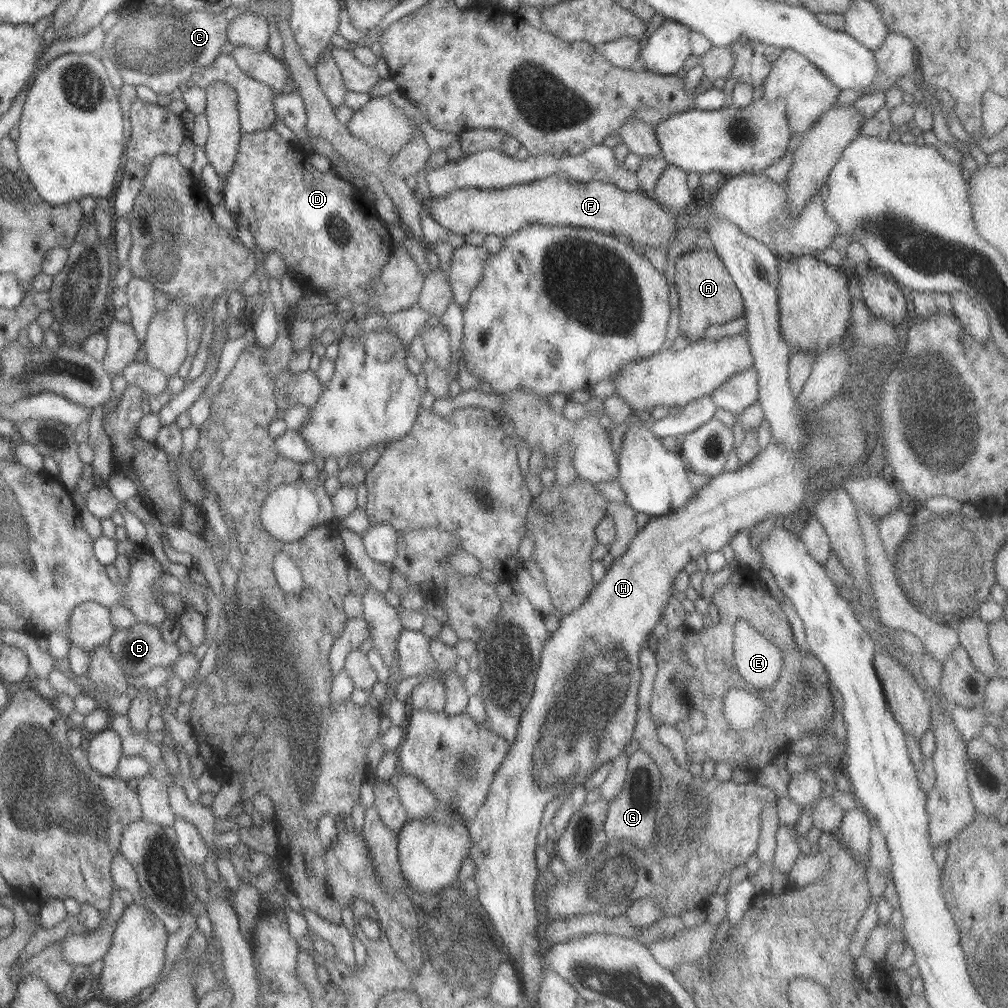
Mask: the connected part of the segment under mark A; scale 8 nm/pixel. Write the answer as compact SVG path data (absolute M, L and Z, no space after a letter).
M700 243L684 251L674 265L673 278L678 292L677 328L689 343L700 340L706 328L721 326L743 316L742 298L718 256L708 245Z

